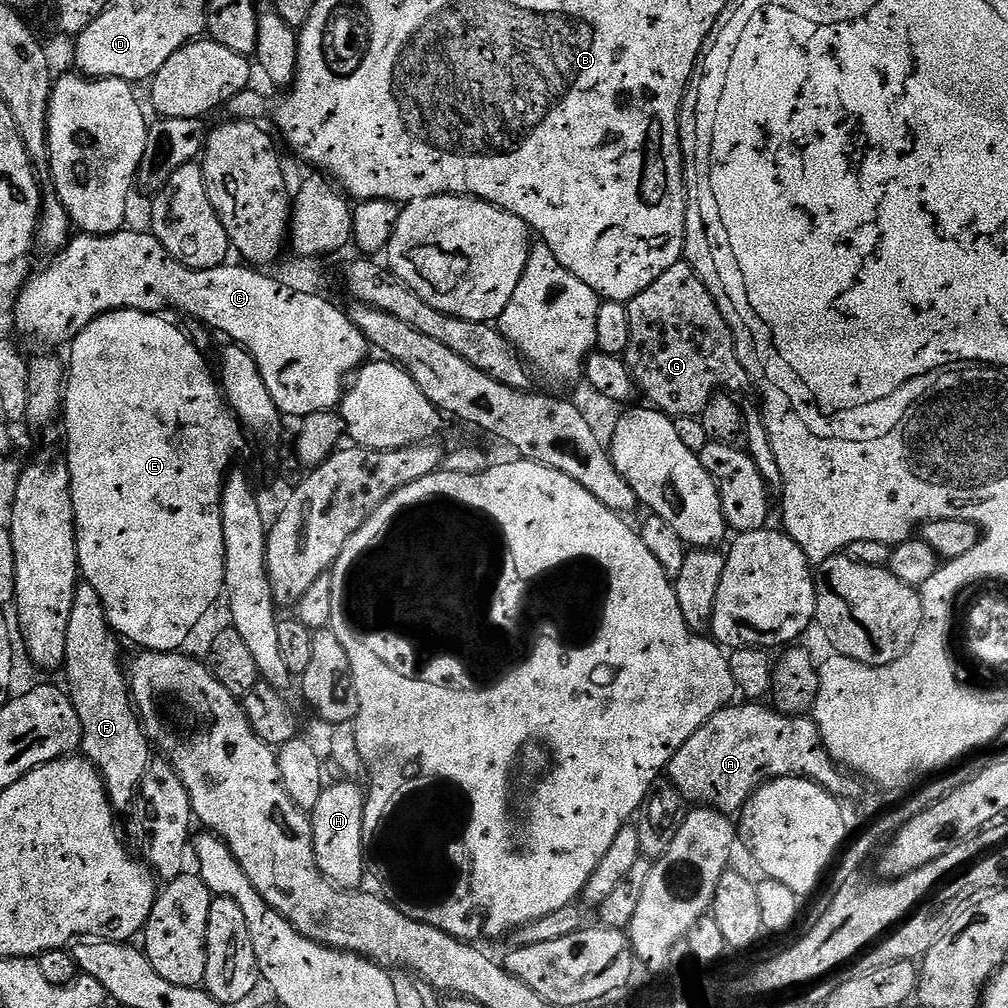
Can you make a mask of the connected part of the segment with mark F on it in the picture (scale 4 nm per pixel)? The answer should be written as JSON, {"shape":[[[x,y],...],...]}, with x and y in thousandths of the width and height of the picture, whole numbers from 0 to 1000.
{"shape":[[[90,585],[76,586],[72,593],[71,604],[69,605],[69,617],[65,621],[65,649],[63,650],[62,668],[63,667],[64,673],[67,674],[67,679],[65,678],[66,688],[68,693],[71,694],[71,702],[75,705],[75,713],[79,724],[79,742],[81,743],[82,749],[91,757],[92,761],[95,762],[100,774],[103,775],[103,780],[106,783],[107,797],[115,804],[123,801],[123,803],[126,803],[128,799],[134,795],[136,785],[139,781],[139,773],[149,757],[149,749],[147,750],[147,745],[149,746],[147,731],[143,729],[143,722],[140,721],[139,715],[133,705],[133,699],[127,686],[124,664],[122,662],[119,664],[118,638],[120,639],[120,636],[117,634],[115,628],[111,626],[111,622],[107,620],[107,614],[103,612],[103,603],[99,600],[97,589]]]}

